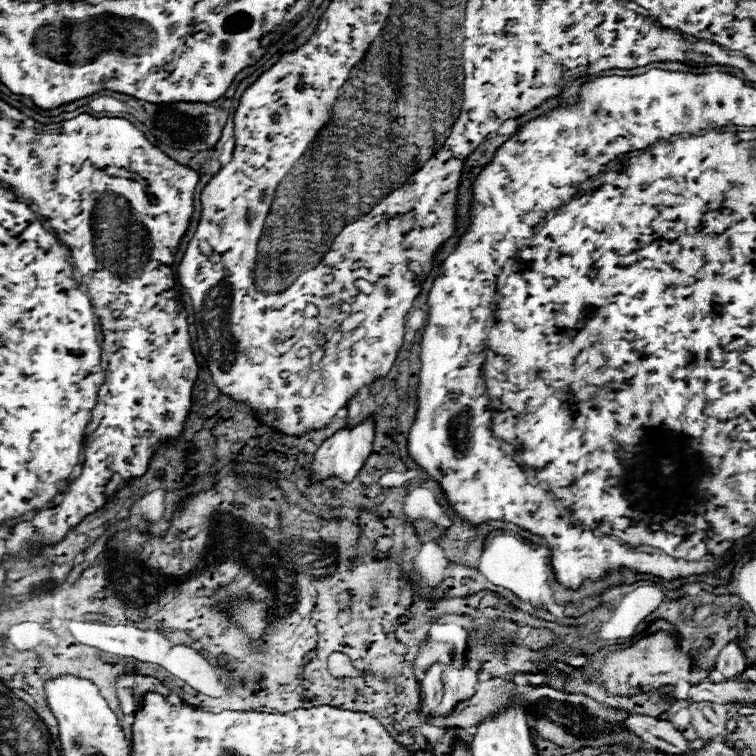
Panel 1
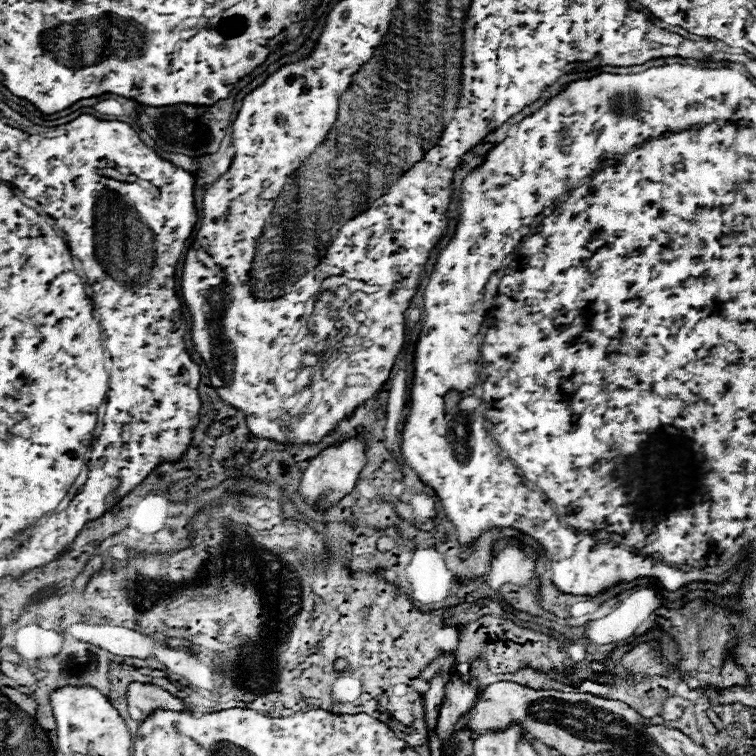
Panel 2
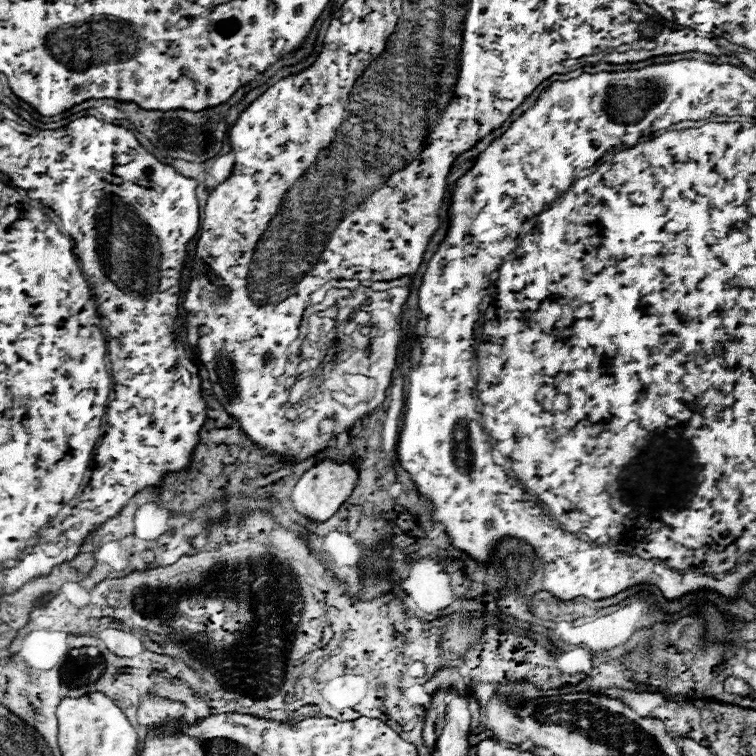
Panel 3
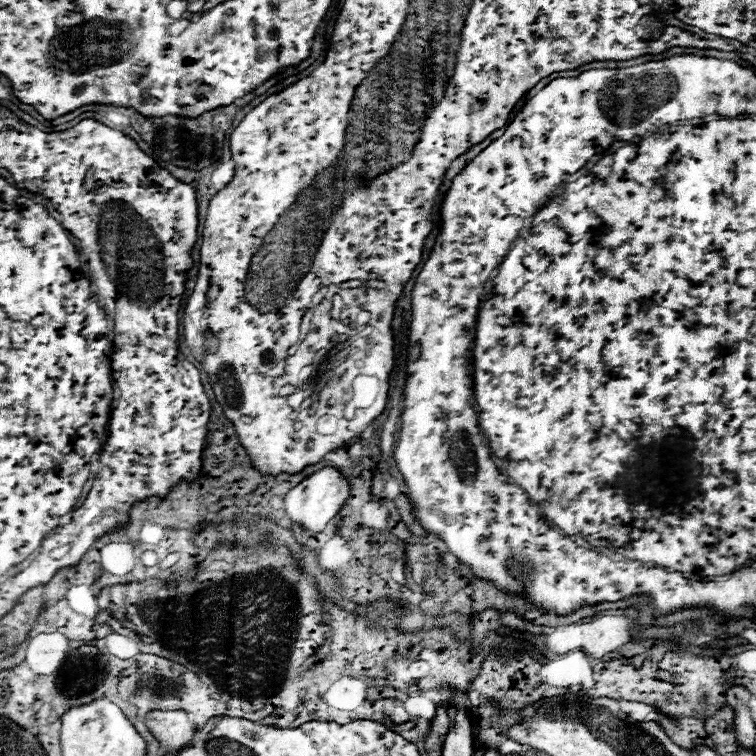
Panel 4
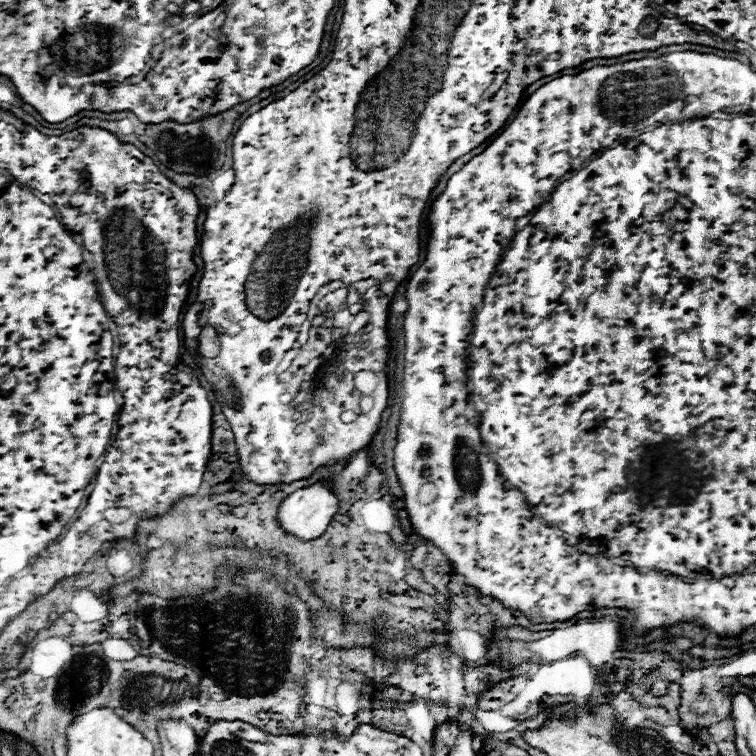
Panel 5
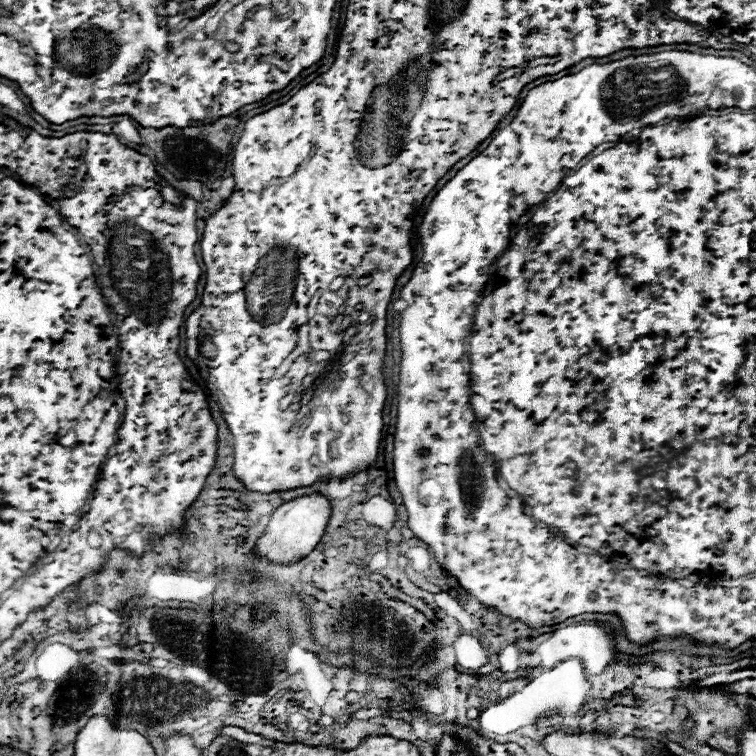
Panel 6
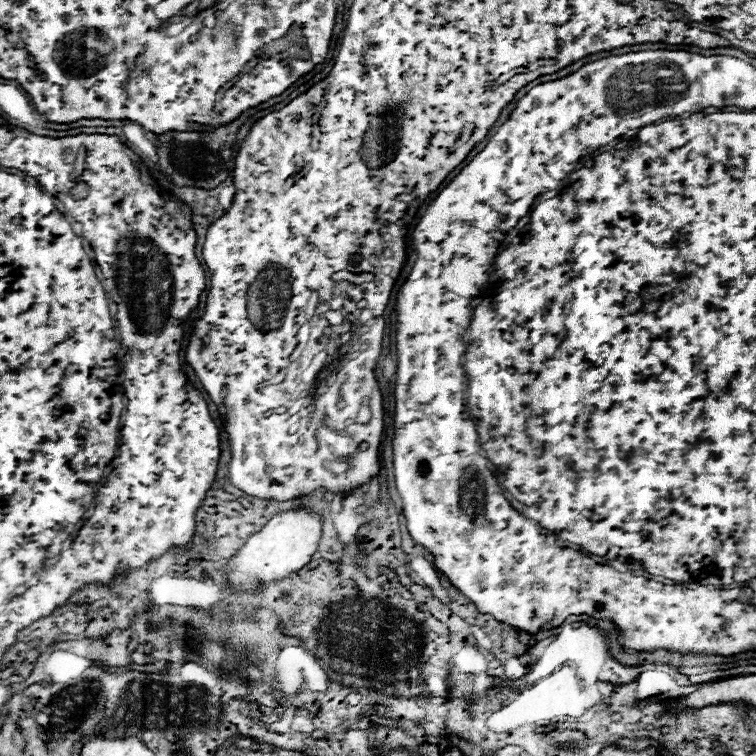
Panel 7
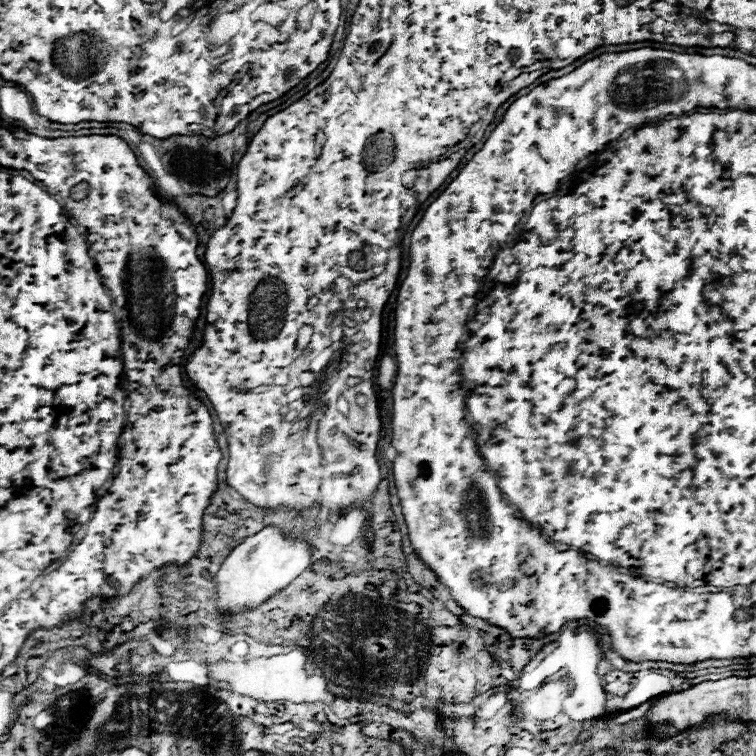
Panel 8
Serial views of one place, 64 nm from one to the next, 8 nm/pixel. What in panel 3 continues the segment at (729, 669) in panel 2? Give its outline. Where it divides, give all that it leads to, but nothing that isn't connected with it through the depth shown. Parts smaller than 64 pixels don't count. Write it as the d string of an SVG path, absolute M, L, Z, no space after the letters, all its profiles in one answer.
M726 678L726 682L724 682L724 692L726 694L730 694L730 696L734 696L734 698L746 698L752 690L750 690L750 686L746 684L746 682L742 682L742 680L738 680L738 678Z

